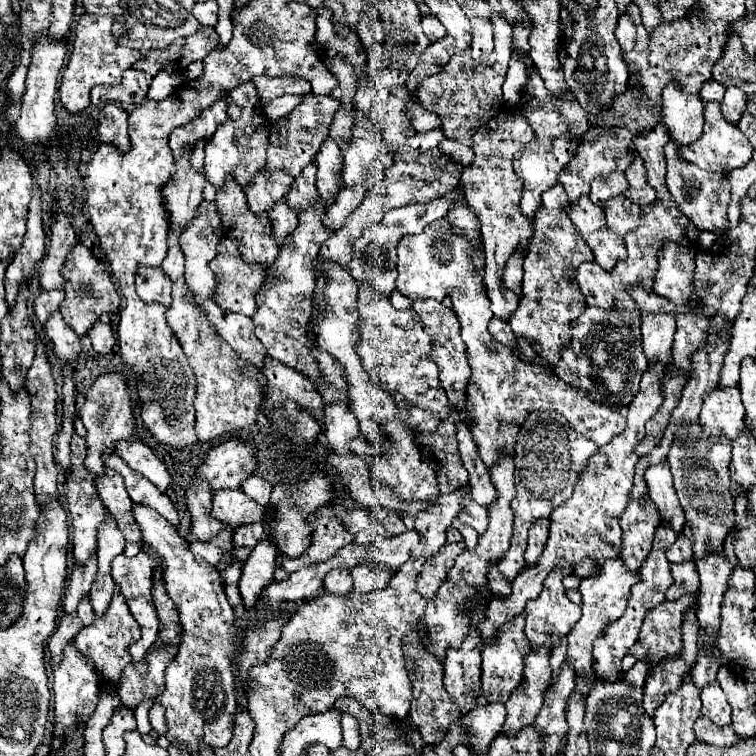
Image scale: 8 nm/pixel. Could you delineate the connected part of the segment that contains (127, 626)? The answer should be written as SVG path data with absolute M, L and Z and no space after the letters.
M118 587L114 589L112 601L106 607L106 611L94 619L92 625L84 627L76 637L74 637L74 645L78 651L82 651L96 667L96 671L102 671L102 675L106 675L108 681L116 683L120 679L122 669L130 663L130 653L128 647L130 643L136 643L140 639L140 627L138 623L132 619L132 613L126 605L126 599L122 595L122 591L118 591Z

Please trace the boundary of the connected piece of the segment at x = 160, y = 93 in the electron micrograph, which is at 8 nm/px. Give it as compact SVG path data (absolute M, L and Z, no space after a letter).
M160 71L152 85L150 85L150 91L148 91L148 99L154 99L154 101L160 101L160 99L166 99L174 89L178 89L182 85L182 73L166 73L166 71Z

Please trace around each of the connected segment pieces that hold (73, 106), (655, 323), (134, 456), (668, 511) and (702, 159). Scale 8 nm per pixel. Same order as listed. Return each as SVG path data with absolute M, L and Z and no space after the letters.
M84 13L80 15L76 29L74 29L74 49L70 53L68 65L62 73L62 81L60 81L60 101L66 107L68 113L72 115L80 115L90 103L90 91L96 85L118 85L122 79L122 71L130 69L142 55L140 51L128 49L128 47L120 47L114 37L112 37L112 19L104 17L104 15L90 15Z
M650 313L642 317L642 349L650 363L670 365L670 349L674 343L676 321L672 315Z
M118 441L116 443L116 453L122 457L122 461L142 473L146 479L150 479L162 493L168 491L172 477L168 473L168 469L164 467L164 463L154 455L154 451L144 445L142 441Z
M662 461L660 465L650 465L644 473L644 479L648 485L648 495L658 505L662 519L670 521L674 531L680 533L684 527L684 511L678 503L668 463Z
M706 103L704 105L704 133L702 133L702 137L688 147L680 147L680 155L688 163L694 163L696 167L700 167L704 171L730 173L732 169L744 167L752 159L752 145L738 127L734 127L722 119L720 103Z

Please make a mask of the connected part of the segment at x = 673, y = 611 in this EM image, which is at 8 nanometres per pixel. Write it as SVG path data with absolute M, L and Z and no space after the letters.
M684 595L678 601L664 601L658 607L654 607L646 615L638 641L634 643L634 647L630 647L628 655L632 655L636 661L646 661L650 669L658 663L666 663L666 659L678 657L682 651L682 615L686 613L686 607L690 607L690 603L698 603L696 595Z

